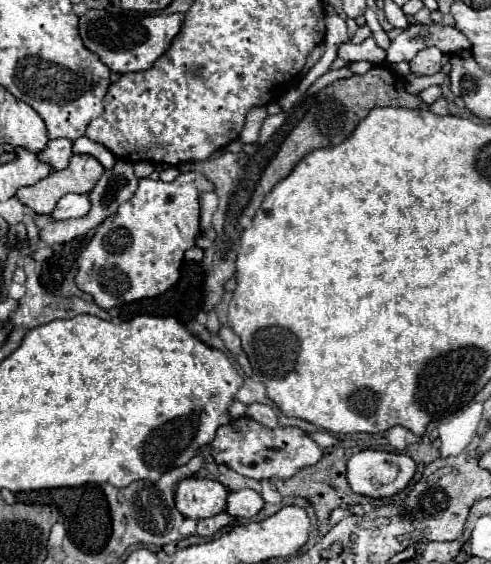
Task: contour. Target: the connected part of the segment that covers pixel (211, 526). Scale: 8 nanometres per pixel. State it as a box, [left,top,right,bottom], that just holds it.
[196,512,234,538]

